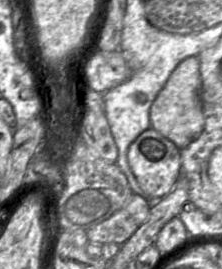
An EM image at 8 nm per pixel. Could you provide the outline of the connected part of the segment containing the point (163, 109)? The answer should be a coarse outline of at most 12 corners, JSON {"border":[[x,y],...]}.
{"border":[[198,56],[184,59],[150,108],[178,149],[205,126]]}

